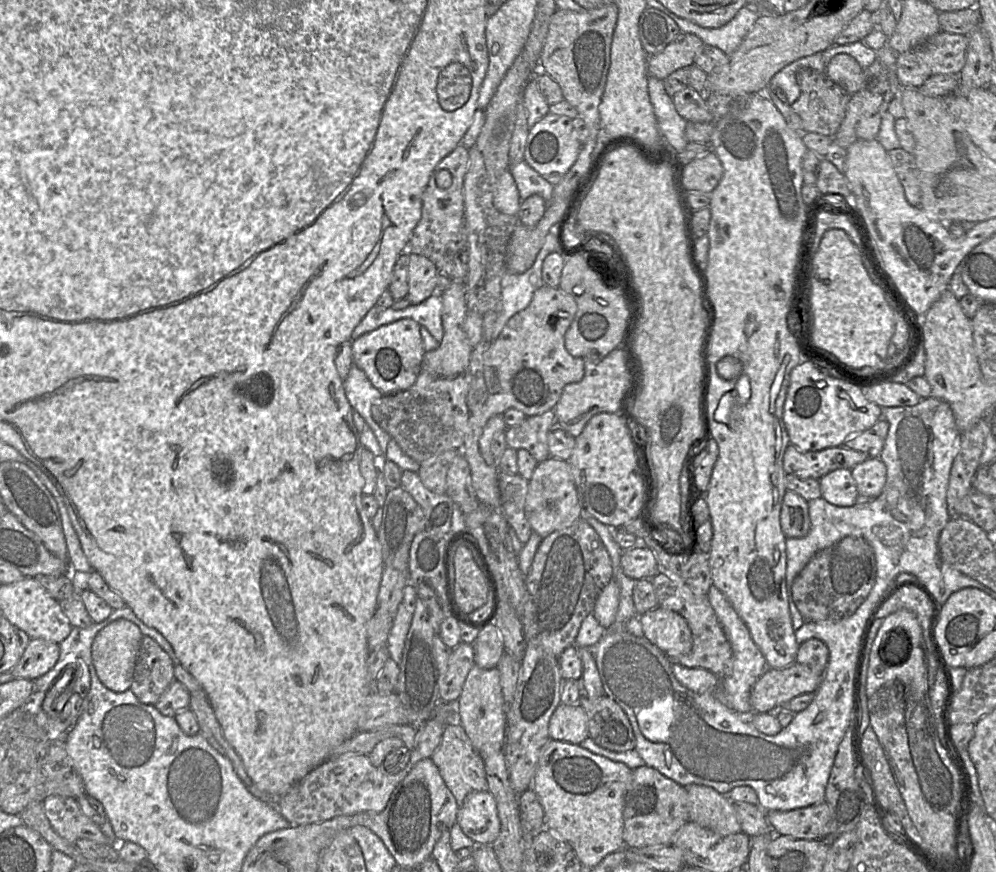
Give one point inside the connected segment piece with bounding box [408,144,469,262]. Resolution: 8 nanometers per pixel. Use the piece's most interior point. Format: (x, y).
(442, 219)

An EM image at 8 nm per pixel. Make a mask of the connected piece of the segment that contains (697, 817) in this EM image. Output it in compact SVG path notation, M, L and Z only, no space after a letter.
M697 784L685 786L689 800L689 821L722 835L742 832L734 802L715 789Z

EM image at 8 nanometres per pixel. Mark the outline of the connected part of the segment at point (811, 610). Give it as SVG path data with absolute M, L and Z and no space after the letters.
M848 536L808 562L793 581L792 599L805 622L839 621L851 616L866 600L876 576L872 546L864 538Z

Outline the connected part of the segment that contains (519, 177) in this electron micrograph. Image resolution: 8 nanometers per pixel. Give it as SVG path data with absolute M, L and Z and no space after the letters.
M521 161L510 166L510 171L516 181L521 200L534 194L540 195L550 202L554 186L535 171L527 162Z

